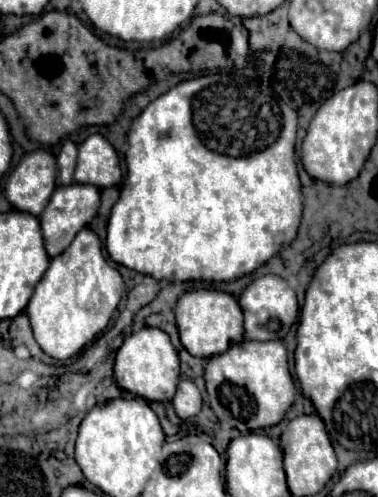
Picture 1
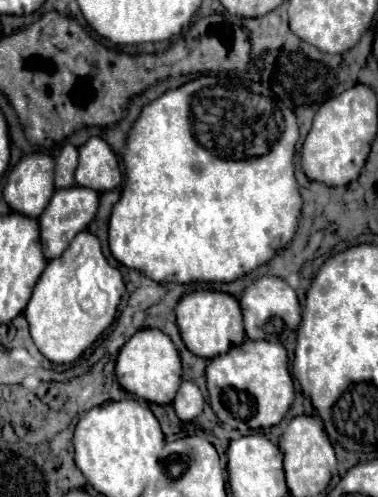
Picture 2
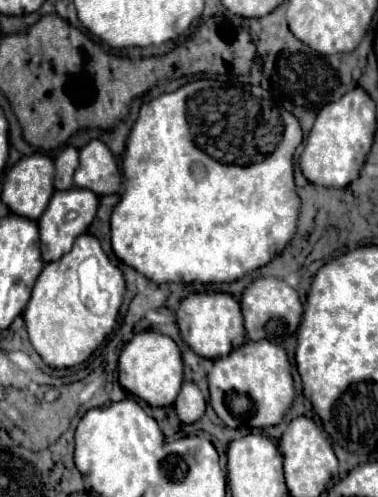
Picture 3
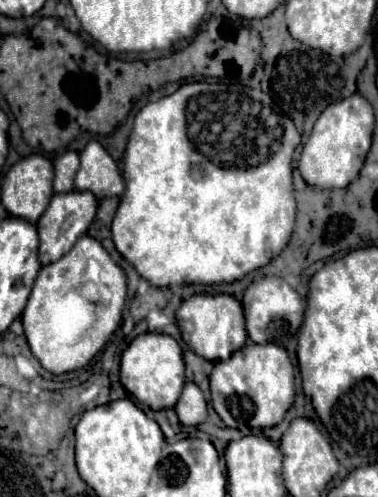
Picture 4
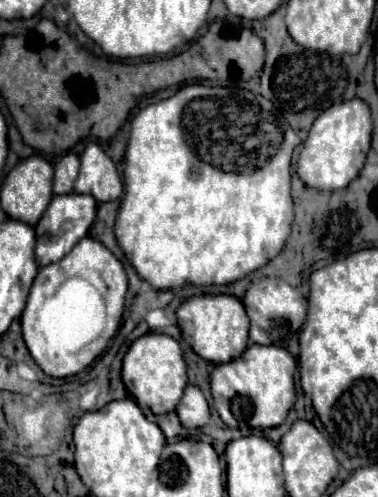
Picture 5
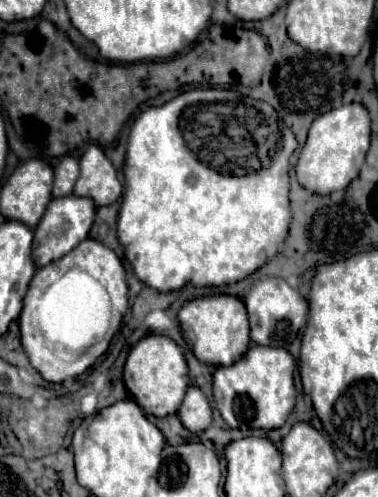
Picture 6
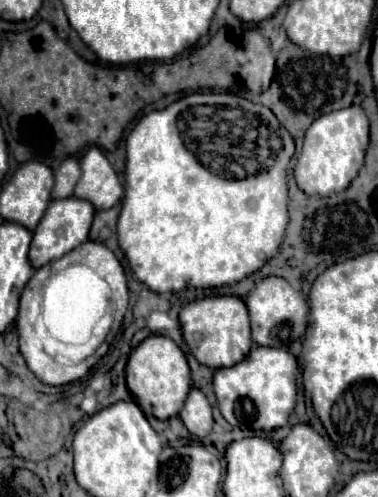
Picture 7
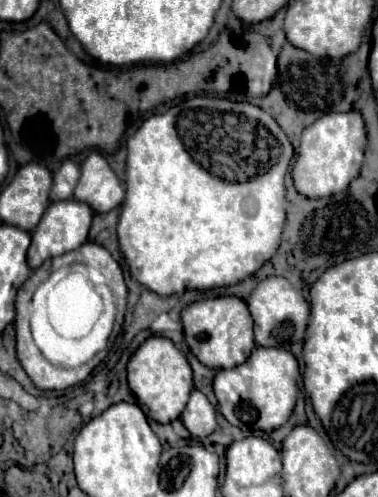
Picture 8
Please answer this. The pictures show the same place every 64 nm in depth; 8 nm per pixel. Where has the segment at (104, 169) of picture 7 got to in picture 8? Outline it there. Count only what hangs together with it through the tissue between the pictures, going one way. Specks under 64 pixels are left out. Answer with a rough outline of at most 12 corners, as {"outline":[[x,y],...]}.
{"outline":[[90,152],[74,198],[110,212],[124,188],[106,158]]}

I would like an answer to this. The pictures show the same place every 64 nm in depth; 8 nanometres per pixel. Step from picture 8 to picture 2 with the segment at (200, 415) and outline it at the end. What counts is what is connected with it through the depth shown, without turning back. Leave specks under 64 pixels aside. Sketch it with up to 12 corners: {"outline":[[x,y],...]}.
{"outline":[[184,380],[172,404],[188,422],[202,412],[204,398],[194,382]]}

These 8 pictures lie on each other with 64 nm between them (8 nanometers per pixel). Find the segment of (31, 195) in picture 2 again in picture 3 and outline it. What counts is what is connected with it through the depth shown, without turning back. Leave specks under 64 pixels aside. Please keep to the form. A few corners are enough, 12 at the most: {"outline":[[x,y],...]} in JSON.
{"outline":[[32,154],[6,174],[2,202],[38,220],[54,194],[54,162]]}

